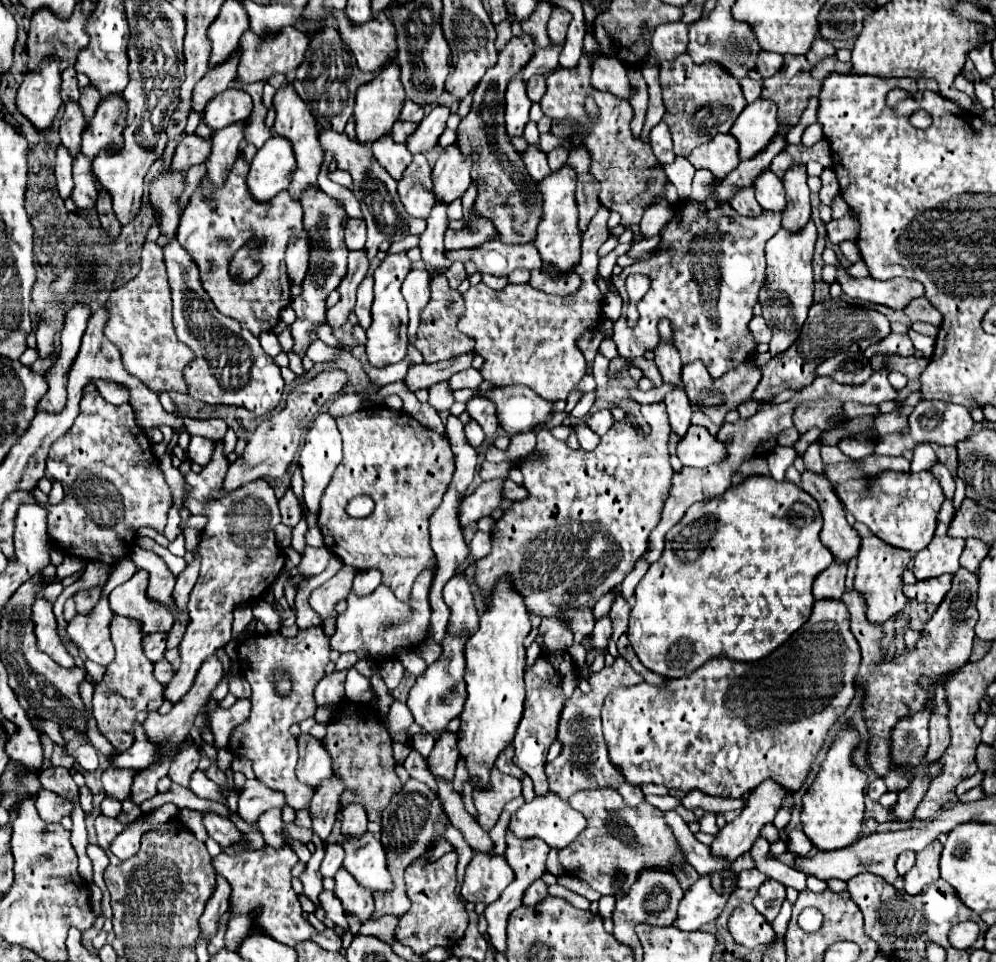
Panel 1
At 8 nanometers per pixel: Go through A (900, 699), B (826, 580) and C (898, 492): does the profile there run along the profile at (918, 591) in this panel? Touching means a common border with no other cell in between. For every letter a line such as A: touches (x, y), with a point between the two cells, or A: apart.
A: touches (947, 591)
B: apart
C: apart

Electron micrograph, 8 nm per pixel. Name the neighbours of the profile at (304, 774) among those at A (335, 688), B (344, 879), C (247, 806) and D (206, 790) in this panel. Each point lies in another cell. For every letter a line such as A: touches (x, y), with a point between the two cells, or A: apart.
A: apart
B: apart
C: apart
D: apart

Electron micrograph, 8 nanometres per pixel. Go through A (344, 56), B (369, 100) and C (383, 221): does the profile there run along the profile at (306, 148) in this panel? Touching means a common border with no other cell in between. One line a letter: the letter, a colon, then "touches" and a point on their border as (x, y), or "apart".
A: touches (305, 104)
B: apart
C: touches (320, 142)

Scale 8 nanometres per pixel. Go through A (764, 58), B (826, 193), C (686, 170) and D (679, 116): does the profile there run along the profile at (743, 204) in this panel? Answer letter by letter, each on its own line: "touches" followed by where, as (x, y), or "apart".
A: apart
B: apart
C: apart
D: apart

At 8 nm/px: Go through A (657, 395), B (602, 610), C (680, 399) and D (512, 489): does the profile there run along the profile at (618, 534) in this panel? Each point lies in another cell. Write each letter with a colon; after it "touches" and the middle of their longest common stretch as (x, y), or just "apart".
A: touches (652, 403)
B: touches (598, 599)
C: touches (667, 415)
D: touches (526, 495)

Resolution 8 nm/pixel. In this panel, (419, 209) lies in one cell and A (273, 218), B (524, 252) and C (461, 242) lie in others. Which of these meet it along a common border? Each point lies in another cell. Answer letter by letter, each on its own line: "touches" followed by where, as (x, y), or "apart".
A: apart
B: apart
C: apart

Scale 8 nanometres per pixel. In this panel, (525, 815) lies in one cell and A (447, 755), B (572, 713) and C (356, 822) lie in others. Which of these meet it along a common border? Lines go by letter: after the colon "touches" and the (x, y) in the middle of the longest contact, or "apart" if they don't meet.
A: apart
B: touches (558, 796)
C: apart

